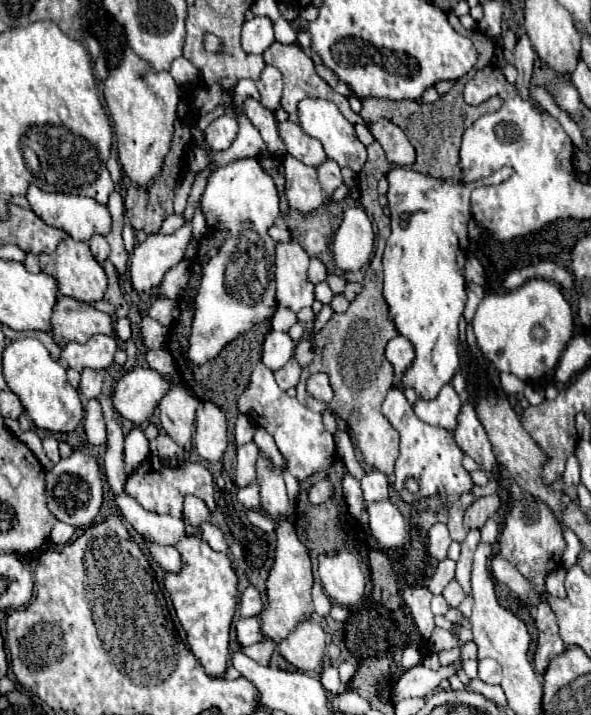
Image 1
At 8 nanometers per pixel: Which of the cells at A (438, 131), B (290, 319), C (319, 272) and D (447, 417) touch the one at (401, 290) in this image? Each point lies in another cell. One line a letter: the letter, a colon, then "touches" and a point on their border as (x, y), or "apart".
A: touches (418, 171)
B: apart
C: apart
D: touches (436, 395)

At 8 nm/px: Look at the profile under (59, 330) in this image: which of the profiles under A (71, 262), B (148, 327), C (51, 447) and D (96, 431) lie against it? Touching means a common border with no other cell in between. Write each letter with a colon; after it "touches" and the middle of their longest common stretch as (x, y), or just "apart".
A: touches (73, 297)
B: apart
C: apart
D: apart

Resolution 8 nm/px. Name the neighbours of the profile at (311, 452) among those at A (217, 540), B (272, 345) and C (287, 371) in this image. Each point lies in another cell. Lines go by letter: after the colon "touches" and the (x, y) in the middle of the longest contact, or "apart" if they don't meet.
A: apart
B: touches (266, 367)
C: touches (277, 383)

